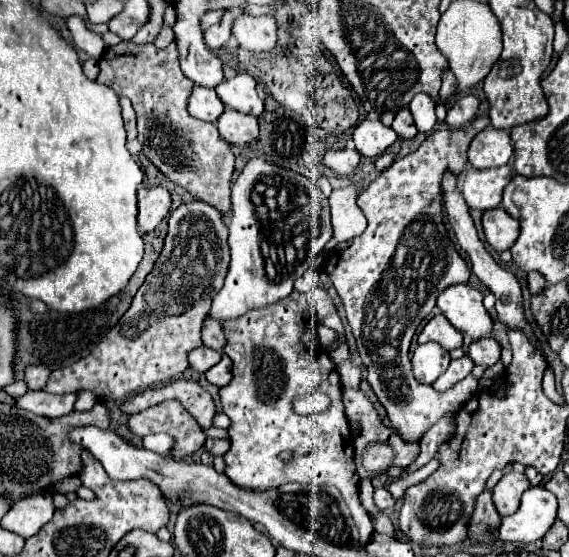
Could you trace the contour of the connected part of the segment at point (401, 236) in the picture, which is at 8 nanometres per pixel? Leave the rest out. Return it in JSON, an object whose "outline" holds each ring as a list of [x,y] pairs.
{"outline":[[[476,116],[468,126],[436,130],[422,142],[422,146],[416,152],[410,152],[394,160],[394,164],[386,172],[382,172],[358,194],[356,202],[368,220],[368,228],[344,246],[336,246],[332,252],[328,252],[328,258],[324,262],[324,272],[330,276],[344,304],[346,318],[356,338],[360,358],[368,368],[368,384],[386,408],[392,428],[396,428],[408,442],[418,442],[432,424],[436,424],[448,412],[459,411],[461,403],[464,406],[470,396],[478,390],[478,378],[474,378],[472,374],[468,374],[462,382],[444,392],[434,390],[431,385],[416,382],[416,378],[412,376],[410,356],[404,352],[404,346],[410,346],[416,328],[436,306],[436,296],[452,284],[468,282],[470,270],[466,266],[466,260],[458,254],[444,224],[446,214],[442,198],[442,176],[446,170],[450,170],[454,176],[462,174],[468,162],[466,150],[472,138],[480,130],[488,128],[488,124],[488,116]]]}

